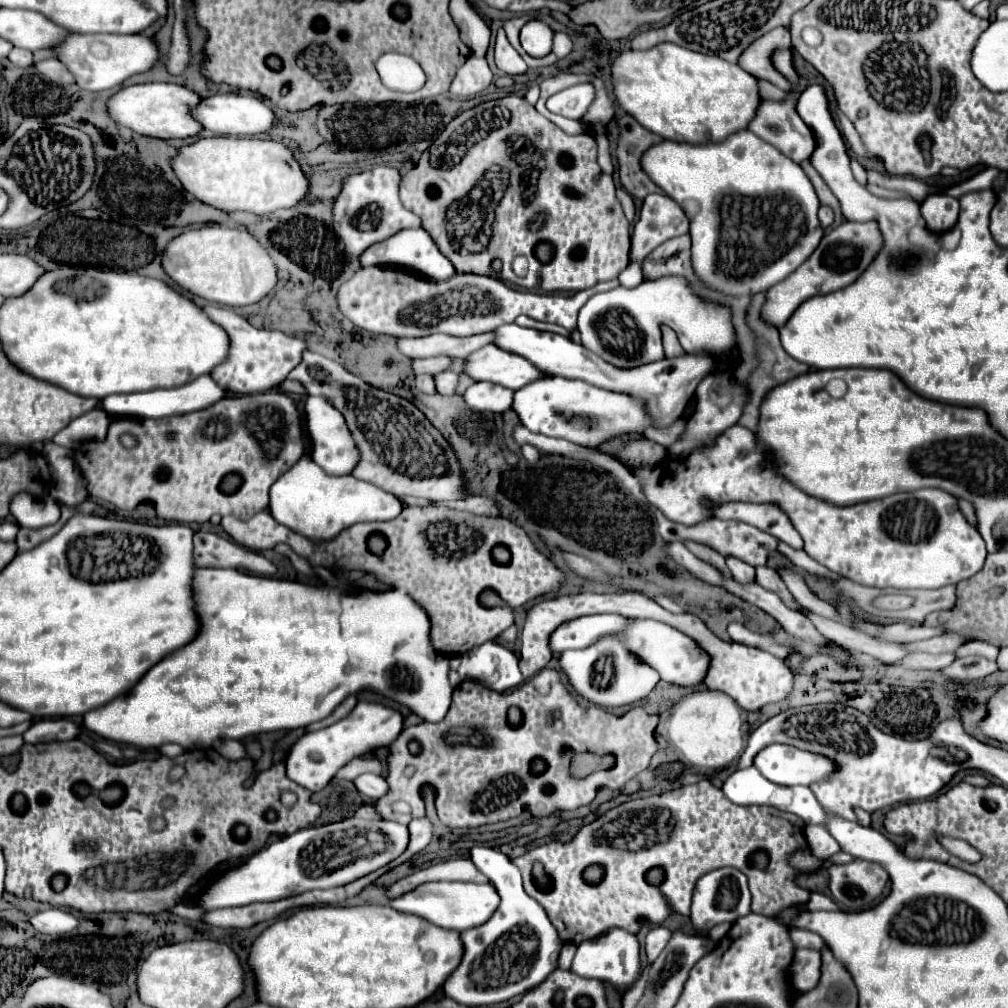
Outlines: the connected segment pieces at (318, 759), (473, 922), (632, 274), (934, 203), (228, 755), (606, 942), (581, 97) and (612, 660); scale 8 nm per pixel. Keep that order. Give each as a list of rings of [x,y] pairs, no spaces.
[[[359,701],[355,709],[349,713],[349,717],[343,717],[331,727],[305,733],[301,739],[297,739],[297,743],[291,747],[289,757],[285,759],[287,777],[309,791],[321,791],[329,783],[329,779],[339,771],[339,767],[343,767],[355,757],[371,753],[377,747],[387,747],[395,741],[401,729],[403,715],[397,709],[381,703]]]
[[[441,881],[441,883],[425,883],[417,889],[391,899],[389,907],[397,909],[399,913],[417,915],[437,927],[453,929],[453,931],[465,931],[469,927],[477,927],[493,915],[493,911],[499,905],[499,895],[493,889],[493,885],[477,885],[477,883],[453,883],[453,881]]]
[[[623,271],[623,273],[619,275],[619,283],[621,283],[623,287],[637,287],[641,281],[643,281],[641,271]]]
[[[931,193],[921,203],[921,215],[923,215],[929,231],[945,233],[957,223],[959,201],[945,193]]]
[[[223,741],[221,745],[217,745],[217,751],[225,757],[225,759],[231,759],[231,761],[241,761],[241,759],[247,759],[247,749],[241,741]]]
[[[609,929],[607,933],[595,937],[595,939],[583,941],[577,947],[571,971],[575,971],[577,975],[585,975],[585,977],[601,977],[603,981],[611,983],[617,991],[627,993],[641,979],[639,941],[635,935],[631,935],[623,929]]]
[[[591,83],[573,85],[569,89],[563,89],[547,99],[547,109],[551,113],[559,113],[569,119],[581,119],[591,105],[595,95],[595,89]]]
[[[603,637],[603,639],[599,639],[595,645],[591,645],[591,647],[587,647],[587,649],[563,651],[561,657],[559,657],[559,665],[561,665],[561,671],[567,675],[571,687],[573,687],[583,699],[587,699],[589,703],[593,703],[593,705],[597,705],[597,707],[623,707],[623,705],[637,703],[637,701],[645,699],[645,697],[653,691],[653,687],[657,685],[657,681],[659,681],[659,673],[657,673],[655,669],[651,669],[649,665],[641,663],[635,655],[625,653],[625,649],[623,649],[619,637]]]

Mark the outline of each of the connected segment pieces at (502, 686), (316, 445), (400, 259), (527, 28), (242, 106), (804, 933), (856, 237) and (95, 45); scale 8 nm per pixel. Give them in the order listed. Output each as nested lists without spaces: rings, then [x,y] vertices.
[[[487,641],[465,653],[457,671],[463,681],[477,681],[497,693],[505,693],[523,683],[517,663],[515,653],[495,641]]]
[[[307,397],[305,401],[305,419],[307,433],[311,439],[311,459],[323,467],[329,475],[347,475],[359,461],[359,451],[351,439],[351,433],[345,425],[343,415],[325,401],[325,397]]]
[[[421,227],[417,229],[403,229],[401,233],[395,233],[393,237],[387,237],[385,241],[379,241],[377,245],[371,245],[369,249],[365,249],[359,257],[361,266],[378,266],[378,267],[394,267],[395,265],[403,265],[403,268],[415,270],[427,276],[428,278],[441,281],[446,280],[455,275],[455,267],[451,265],[451,261],[447,261],[441,251],[435,247],[435,243],[431,241],[429,233]]]
[[[527,21],[521,29],[521,45],[531,57],[545,57],[551,53],[553,31],[543,21]]]
[[[227,93],[227,95],[213,95],[201,99],[201,105],[193,109],[193,119],[201,123],[201,127],[213,135],[229,135],[229,137],[243,137],[243,135],[259,135],[273,127],[275,113],[273,109],[259,97]]]
[[[789,929],[789,937],[793,941],[795,947],[809,947],[809,949],[821,949],[823,947],[823,939],[813,933],[813,931],[807,931],[807,929]]]
[[[851,221],[841,223],[839,227],[835,227],[821,239],[817,251],[797,271],[793,271],[785,281],[773,285],[767,291],[767,297],[765,297],[765,303],[761,309],[761,319],[779,329],[787,323],[787,319],[793,315],[793,311],[803,301],[807,301],[819,293],[827,295],[841,287],[847,287],[867,269],[867,265],[873,261],[877,249],[881,249],[881,243],[883,243],[883,239],[877,229],[877,223],[873,223],[873,221],[869,221],[869,223],[851,223]]]
[[[69,33],[69,37],[65,37],[65,41],[61,41],[61,45],[55,45],[51,51],[73,73],[75,83],[85,91],[113,89],[131,75],[151,69],[159,57],[153,39],[143,35]]]

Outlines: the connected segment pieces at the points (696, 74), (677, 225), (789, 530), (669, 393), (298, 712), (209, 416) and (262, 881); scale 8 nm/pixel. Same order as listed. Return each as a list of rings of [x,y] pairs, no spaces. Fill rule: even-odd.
[[[659,43],[647,51],[625,51],[611,63],[617,105],[651,133],[685,143],[723,141],[753,119],[759,105],[757,79],[721,57]]]
[[[661,193],[647,195],[639,221],[633,227],[631,263],[641,263],[657,245],[671,237],[685,235],[687,231],[689,219],[673,199]]]
[[[727,503],[727,505],[715,505],[715,509],[711,509],[711,515],[717,519],[737,519],[737,521],[755,525],[761,531],[777,537],[779,541],[785,541],[793,549],[803,549],[803,541],[799,539],[799,533],[793,529],[791,521],[779,507]]]
[[[515,323],[511,325],[501,325],[495,329],[495,339],[493,345],[499,349],[505,349],[509,353],[517,353],[519,357],[525,357],[537,365],[545,375],[557,375],[565,379],[581,379],[585,383],[597,385],[601,389],[609,389],[613,393],[629,393],[631,397],[639,397],[643,401],[645,411],[651,413],[651,423],[655,429],[667,429],[675,421],[683,417],[683,411],[689,403],[689,399],[695,393],[697,383],[711,371],[715,371],[715,361],[713,357],[705,355],[683,355],[677,359],[663,359],[657,363],[641,365],[637,369],[617,369],[595,353],[587,351],[583,345],[573,343],[571,339],[555,333],[543,333],[537,329],[523,329]]]
[[[195,569],[193,573],[193,601],[195,601],[195,611],[199,619],[199,633],[195,635],[193,641],[187,645],[175,649],[169,653],[165,659],[161,659],[157,665],[153,665],[141,681],[129,689],[125,695],[115,697],[103,707],[97,707],[89,713],[85,713],[85,729],[97,733],[99,737],[107,737],[109,741],[115,743],[125,743],[125,745],[135,745],[143,749],[155,749],[165,743],[177,743],[185,751],[191,749],[201,749],[201,747],[211,747],[217,739],[245,739],[249,735],[259,735],[267,731],[279,731],[279,729],[299,729],[307,727],[313,721],[321,721],[323,717],[331,715],[333,709],[347,697],[347,695],[357,695],[361,689],[373,689],[377,693],[383,693],[385,697],[409,707],[413,713],[417,713],[421,719],[437,723],[445,717],[449,705],[451,705],[451,693],[453,687],[449,685],[447,673],[449,673],[449,659],[441,657],[429,643],[429,617],[425,611],[403,591],[381,591],[381,593],[341,593],[329,585],[305,585],[305,583],[293,583],[293,581],[279,581],[279,579],[269,579],[269,577],[255,577],[247,575],[235,569]]]
[[[279,391],[257,395],[223,397],[215,405],[169,419],[113,419],[105,441],[89,441],[75,451],[75,461],[87,481],[91,499],[113,505],[121,511],[133,511],[141,503],[153,503],[157,517],[177,523],[207,523],[211,515],[235,515],[243,521],[267,509],[269,487],[305,453],[301,419],[295,401]],[[121,433],[133,433],[139,439],[135,449],[119,445]],[[239,475],[241,485],[233,493],[223,491],[223,479]]]
[[[345,819],[341,823],[301,829],[257,851],[247,859],[247,863],[225,871],[199,895],[197,907],[213,911],[261,901],[279,901],[311,889],[339,887],[399,857],[405,851],[407,841],[409,833],[405,825],[381,819],[375,819],[373,823],[369,819]]]

